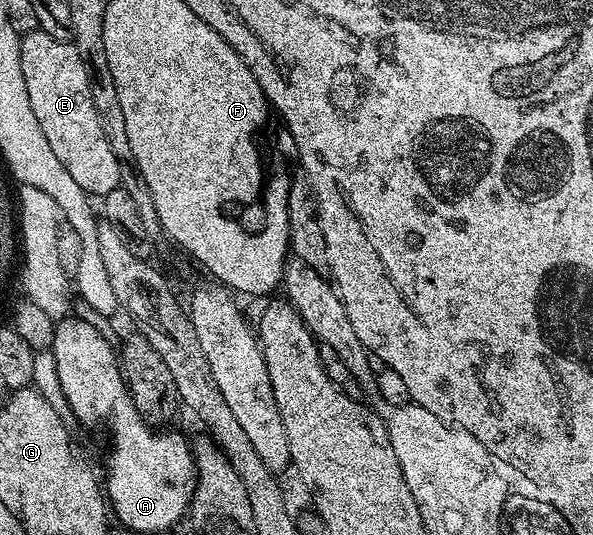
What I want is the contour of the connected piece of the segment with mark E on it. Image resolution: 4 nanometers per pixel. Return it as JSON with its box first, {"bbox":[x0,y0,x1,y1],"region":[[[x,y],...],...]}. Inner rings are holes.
{"bbox":[20,30,121,198],"region":[[[37,30],[21,39],[20,57],[22,78],[26,78],[26,90],[30,94],[28,111],[31,119],[42,126],[42,134],[46,134],[46,142],[50,142],[58,162],[66,166],[74,182],[78,182],[89,197],[103,198],[110,190],[121,187],[121,162],[114,150],[110,150],[102,122],[98,122],[88,65],[82,62],[75,44]]]}

